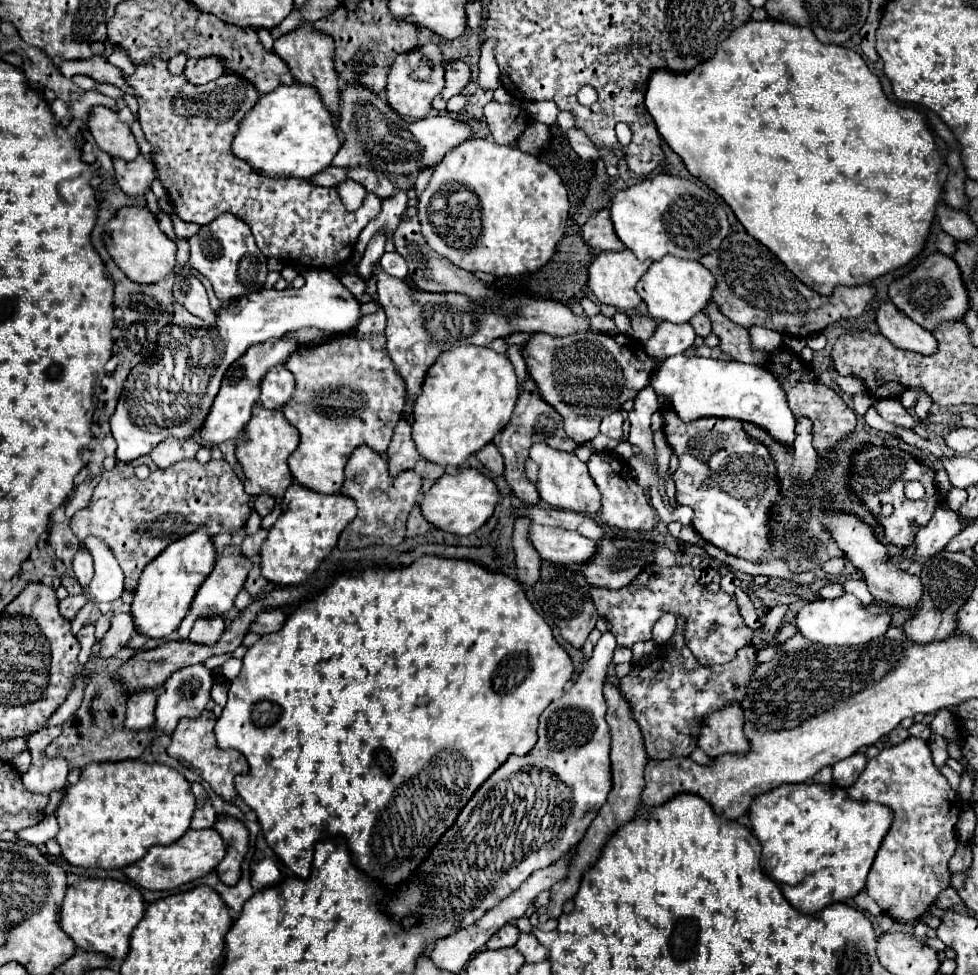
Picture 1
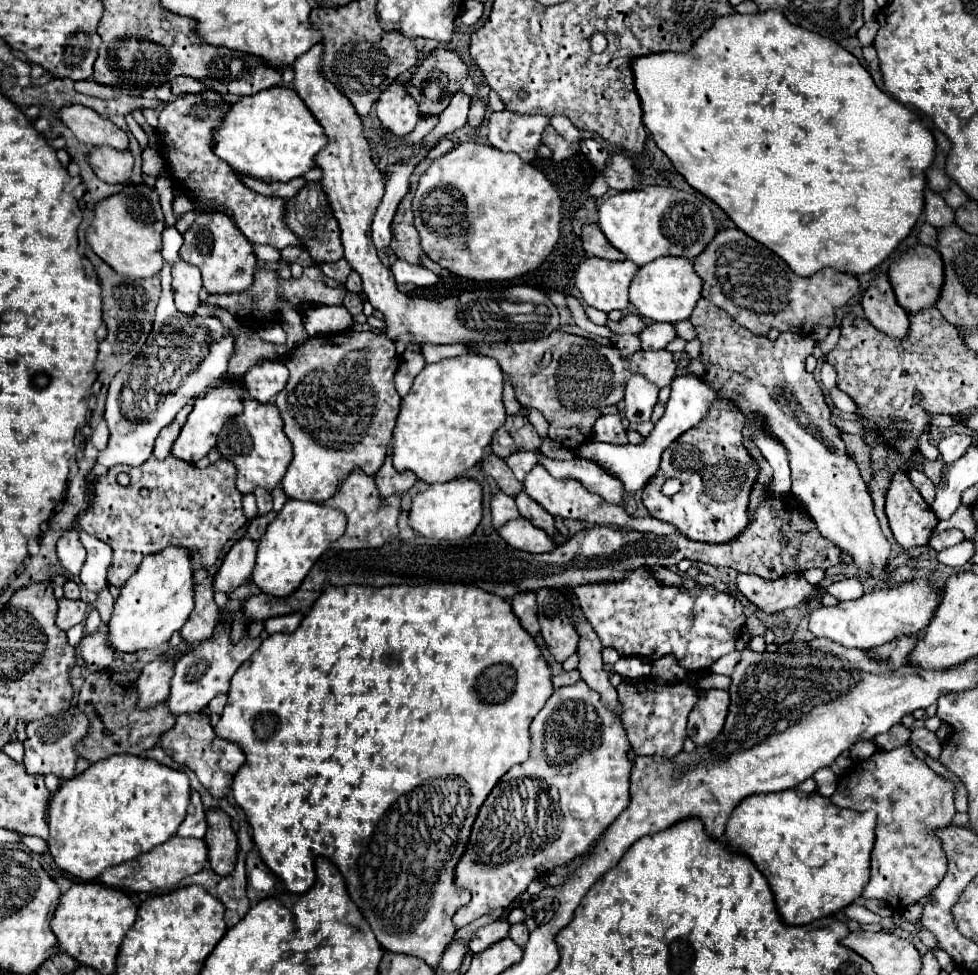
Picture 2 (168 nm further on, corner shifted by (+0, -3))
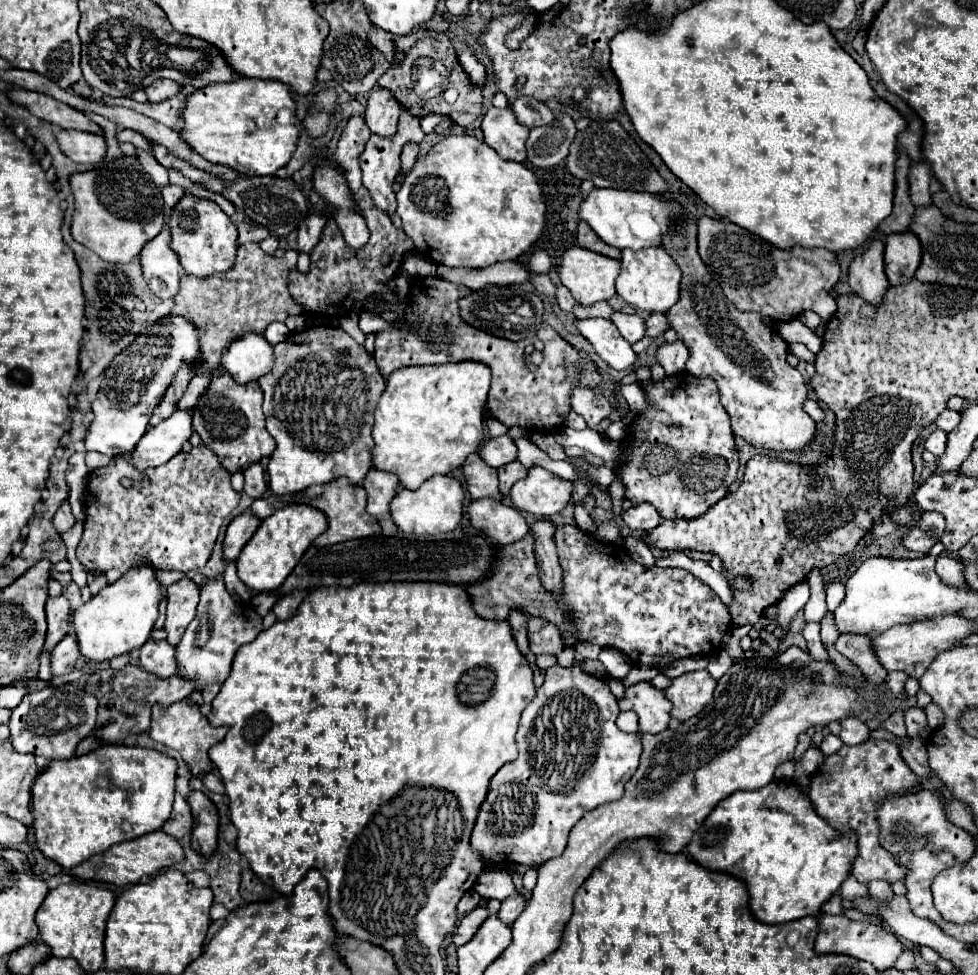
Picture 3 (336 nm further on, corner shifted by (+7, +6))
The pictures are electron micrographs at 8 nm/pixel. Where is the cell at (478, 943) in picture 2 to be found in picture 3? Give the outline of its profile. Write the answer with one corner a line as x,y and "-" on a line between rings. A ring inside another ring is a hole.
478,906
478,908
474,908
470,914
466,914
466,916
460,920
460,924
458,924
458,928
456,928
454,936
452,936
454,944
456,944
456,946
464,946
466,942
470,942
472,936
478,932
478,928
482,926
482,922
484,922
486,918
488,918
488,910
486,910
484,906

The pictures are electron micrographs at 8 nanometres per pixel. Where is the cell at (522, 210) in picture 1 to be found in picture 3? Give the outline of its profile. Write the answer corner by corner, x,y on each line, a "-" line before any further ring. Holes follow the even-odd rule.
470,134
446,136
434,144
426,156
418,158
402,182
396,200
402,230
412,238
420,256
456,268
486,268
516,260
540,238
546,222
546,204
536,174
520,162
506,162
494,148
486,146
484,140

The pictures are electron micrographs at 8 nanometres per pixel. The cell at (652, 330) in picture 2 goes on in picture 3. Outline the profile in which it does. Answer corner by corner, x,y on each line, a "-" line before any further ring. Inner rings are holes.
614,312
614,314
612,314
612,322
616,324
616,328
620,330
620,334
622,334
630,344
638,342
638,340
644,338
644,334
646,334
646,322
644,322
644,318
640,318
638,314
628,316
628,314
622,314
622,312

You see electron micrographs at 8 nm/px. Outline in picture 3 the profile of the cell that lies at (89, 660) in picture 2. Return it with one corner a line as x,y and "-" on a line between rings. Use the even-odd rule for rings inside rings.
74,634
64,636
52,650
52,674
62,676
72,672
80,658
82,654
78,654
78,640
74,638

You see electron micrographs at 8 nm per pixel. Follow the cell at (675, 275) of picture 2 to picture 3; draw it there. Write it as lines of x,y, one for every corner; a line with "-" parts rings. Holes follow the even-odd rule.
644,248
644,250
622,250
622,270
616,280
616,292
624,298
626,304
644,312
664,312
670,310
680,298
680,282
682,272
676,262
672,262
670,254
658,248

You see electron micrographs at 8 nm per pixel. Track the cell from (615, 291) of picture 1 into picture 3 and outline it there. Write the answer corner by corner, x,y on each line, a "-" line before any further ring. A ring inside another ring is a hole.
574,246
564,252
558,274
572,296
582,306
590,306
616,296
614,282
618,278
618,270
620,260
604,258
602,254

